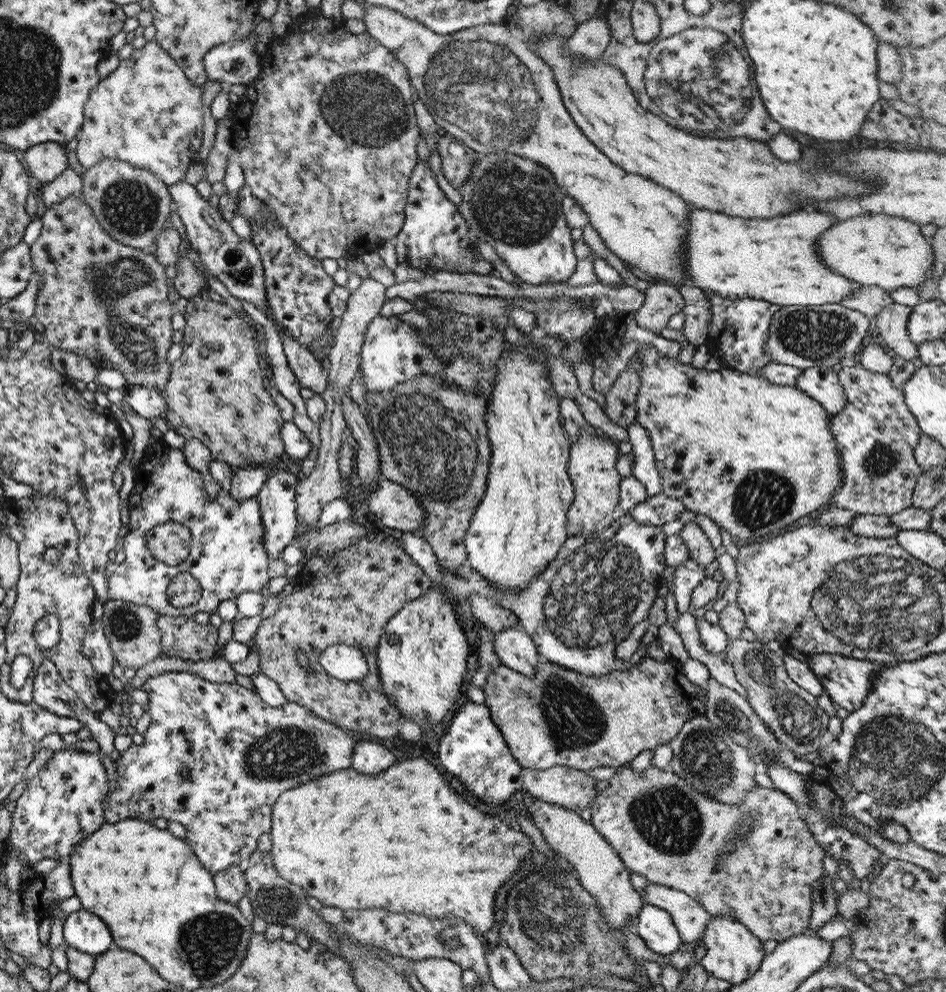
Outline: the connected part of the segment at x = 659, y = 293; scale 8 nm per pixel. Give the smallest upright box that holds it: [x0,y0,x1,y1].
[634,284,684,333]

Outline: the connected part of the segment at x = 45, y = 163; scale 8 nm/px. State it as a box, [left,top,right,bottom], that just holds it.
[23,142,68,184]

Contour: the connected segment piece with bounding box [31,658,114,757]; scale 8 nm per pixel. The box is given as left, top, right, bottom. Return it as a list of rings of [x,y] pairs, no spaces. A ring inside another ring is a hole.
[[[44,658],[44,661],[40,664],[40,667],[36,670],[34,681],[32,684],[32,702],[37,706],[40,706],[44,711],[50,712],[55,716],[67,717],[70,719],[78,720],[82,722],[84,726],[89,728],[90,732],[94,734],[96,742],[100,748],[103,757],[109,757],[114,748],[114,733],[107,724],[99,721],[96,713],[92,713],[84,704],[77,698],[74,690],[71,690],[67,686],[63,679],[59,676],[57,669],[51,664],[48,658]]]

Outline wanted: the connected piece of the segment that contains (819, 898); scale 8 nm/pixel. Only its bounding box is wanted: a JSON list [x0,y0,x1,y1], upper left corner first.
[808,872,836,930]

